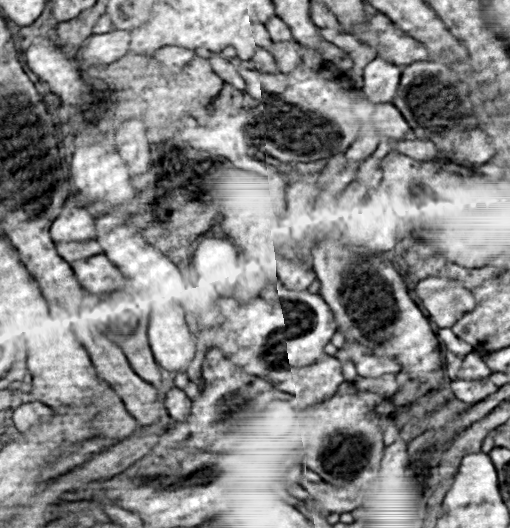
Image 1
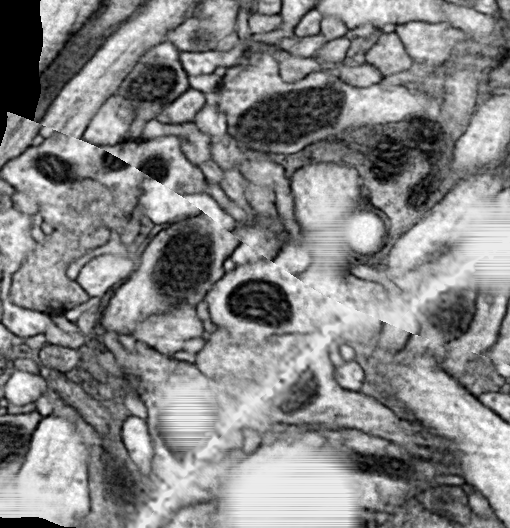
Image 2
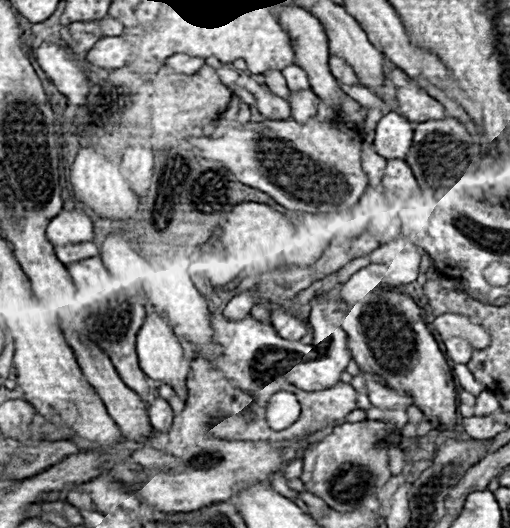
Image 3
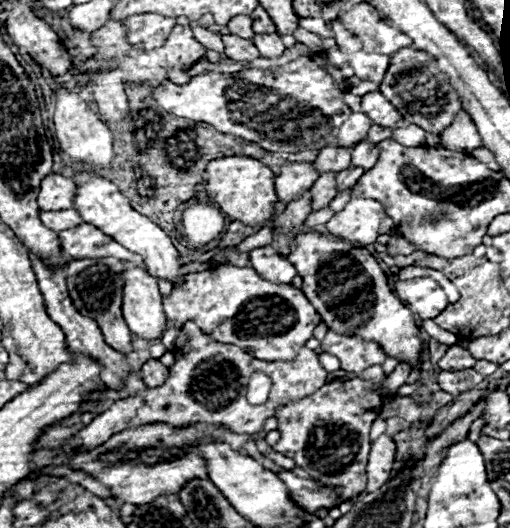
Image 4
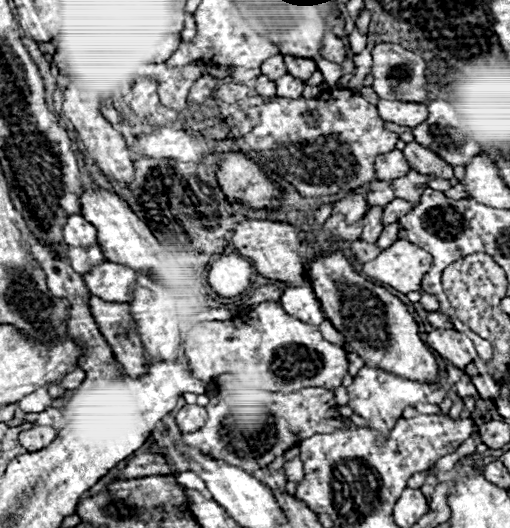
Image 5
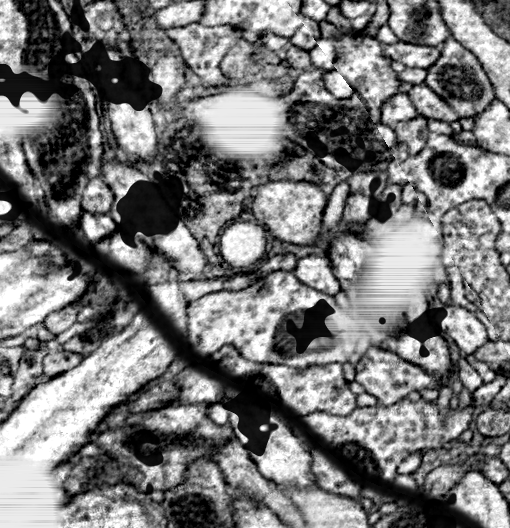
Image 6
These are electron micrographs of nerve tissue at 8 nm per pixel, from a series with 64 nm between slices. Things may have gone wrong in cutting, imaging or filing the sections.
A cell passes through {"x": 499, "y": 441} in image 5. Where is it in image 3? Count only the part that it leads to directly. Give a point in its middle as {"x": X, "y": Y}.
{"x": 480, "y": 428}

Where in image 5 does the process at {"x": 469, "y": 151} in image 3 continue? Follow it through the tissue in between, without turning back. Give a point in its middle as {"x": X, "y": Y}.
{"x": 446, "y": 132}

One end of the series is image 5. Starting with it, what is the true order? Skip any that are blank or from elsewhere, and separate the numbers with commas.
5, 6, 2, 4, 1, 3

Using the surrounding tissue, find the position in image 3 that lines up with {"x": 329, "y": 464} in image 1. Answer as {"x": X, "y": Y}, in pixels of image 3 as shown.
{"x": 335, "y": 490}

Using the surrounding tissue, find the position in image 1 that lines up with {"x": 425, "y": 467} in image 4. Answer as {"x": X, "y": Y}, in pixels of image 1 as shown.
{"x": 437, "y": 476}

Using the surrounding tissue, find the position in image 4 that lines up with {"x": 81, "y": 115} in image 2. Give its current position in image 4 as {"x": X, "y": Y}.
{"x": 485, "y": 123}

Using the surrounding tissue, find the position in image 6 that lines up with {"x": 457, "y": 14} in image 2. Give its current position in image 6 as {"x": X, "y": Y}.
{"x": 182, "y": 13}

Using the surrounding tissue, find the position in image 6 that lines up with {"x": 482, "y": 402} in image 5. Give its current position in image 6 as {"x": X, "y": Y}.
{"x": 485, "y": 389}

